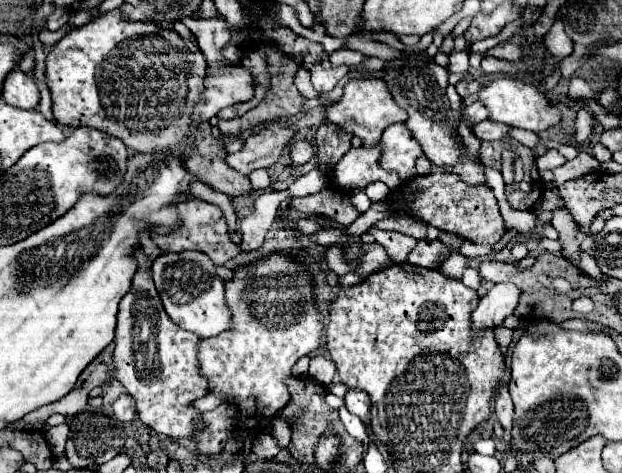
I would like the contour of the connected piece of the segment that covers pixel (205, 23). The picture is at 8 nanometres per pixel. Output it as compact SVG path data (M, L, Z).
M183 17L180 21L184 23L197 38L201 52L205 54L209 66L217 66L217 62L225 62L221 56L221 48L229 42L231 38L231 24L223 18L193 18Z

